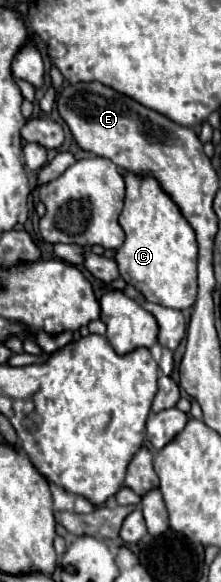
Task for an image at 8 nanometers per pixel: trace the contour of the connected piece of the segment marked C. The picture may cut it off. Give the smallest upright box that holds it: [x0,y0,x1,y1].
[116,169,198,309]

